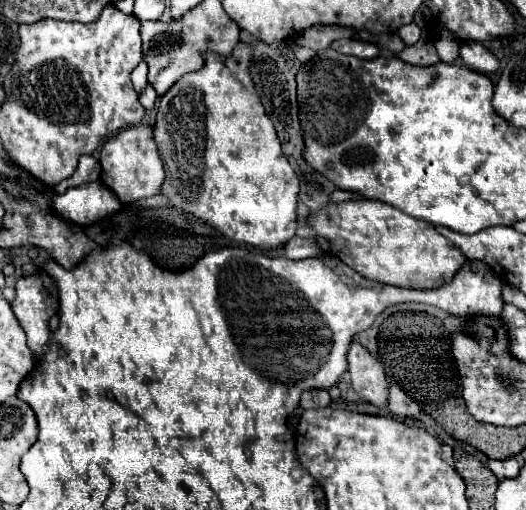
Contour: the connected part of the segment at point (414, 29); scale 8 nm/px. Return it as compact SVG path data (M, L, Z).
M409 23L409 25L401 27L401 29L397 31L397 35L405 41L405 45L413 45L413 43L419 41L419 37L421 37L421 29L417 27L417 23Z

